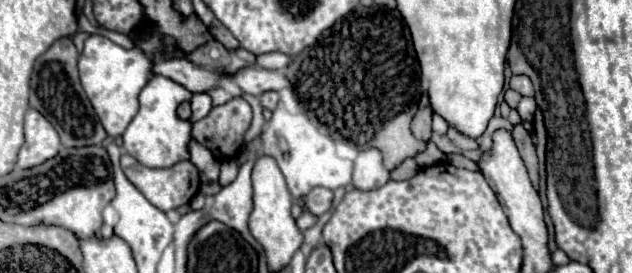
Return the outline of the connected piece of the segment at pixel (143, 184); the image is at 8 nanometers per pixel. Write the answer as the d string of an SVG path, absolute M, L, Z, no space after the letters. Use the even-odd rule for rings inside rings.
M122 154L120 156L120 164L122 164L122 170L126 174L126 178L156 206L160 208L162 212L168 212L168 210L174 210L182 204L188 204L192 200L192 196L198 194L200 190L200 178L198 178L198 170L192 162L184 160L184 162L178 162L174 164L172 168L146 168L142 164L138 164L136 158L128 156L128 154Z

